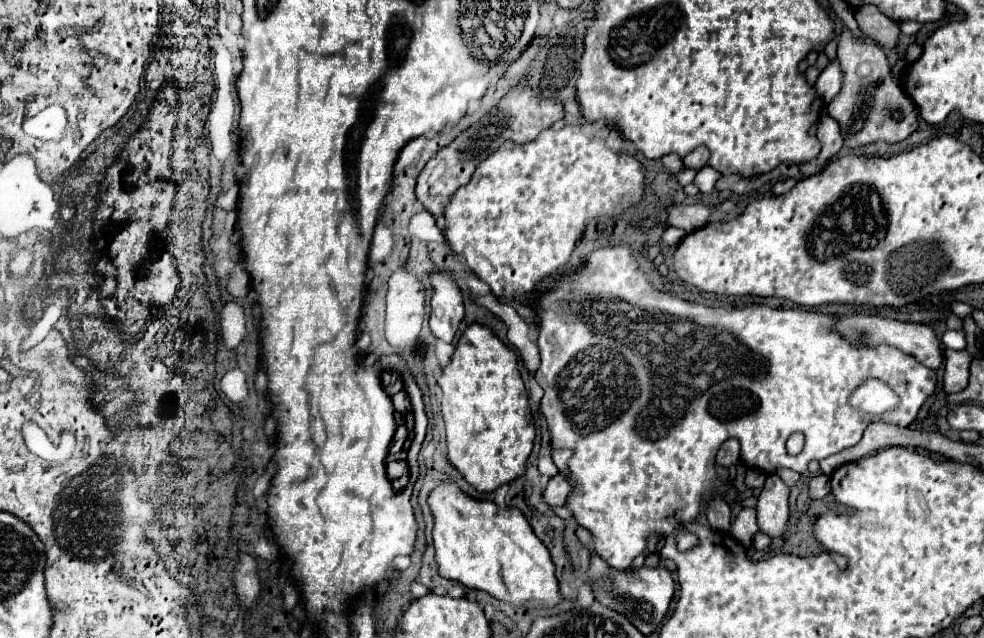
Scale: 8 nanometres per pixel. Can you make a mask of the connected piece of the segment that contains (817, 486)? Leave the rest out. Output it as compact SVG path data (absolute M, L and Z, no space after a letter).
M817 475L809 483L809 497L811 499L823 499L829 493L829 475Z

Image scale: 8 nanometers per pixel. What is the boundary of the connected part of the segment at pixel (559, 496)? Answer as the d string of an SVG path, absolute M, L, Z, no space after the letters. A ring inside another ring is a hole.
M559 473L555 477L551 477L551 481L547 483L545 491L543 491L543 501L549 507L563 507L567 503L567 495L571 491L569 481Z

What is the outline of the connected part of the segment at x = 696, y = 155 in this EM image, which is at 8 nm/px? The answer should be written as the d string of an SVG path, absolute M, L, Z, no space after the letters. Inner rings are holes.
M697 147L695 151L691 151L691 153L683 159L683 163L685 163L685 167L699 171L699 169L703 169L703 167L709 163L709 151L707 151L705 147Z

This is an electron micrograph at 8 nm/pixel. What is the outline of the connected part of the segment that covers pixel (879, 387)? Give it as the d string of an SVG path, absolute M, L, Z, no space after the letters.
M867 379L851 393L849 403L853 409L879 415L895 409L899 405L899 395L895 395L895 391L887 387L887 383L879 379Z

